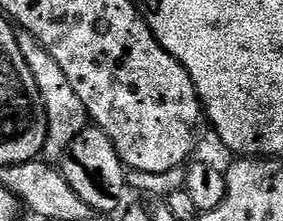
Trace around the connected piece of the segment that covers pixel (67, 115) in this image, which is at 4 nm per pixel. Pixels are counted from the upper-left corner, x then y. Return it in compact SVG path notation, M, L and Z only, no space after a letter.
M23 32L17 33L16 43L22 52L22 60L26 60L26 68L30 68L30 76L34 76L34 84L40 93L40 105L44 107L44 119L48 121L43 157L49 163L59 163L66 148L70 146L70 140L74 140L78 132L90 125L86 104L78 100L78 92L70 88L70 80L66 80L62 68L58 68L54 56L50 56L50 52L46 52L46 48L42 48L42 44L34 40L34 36Z

